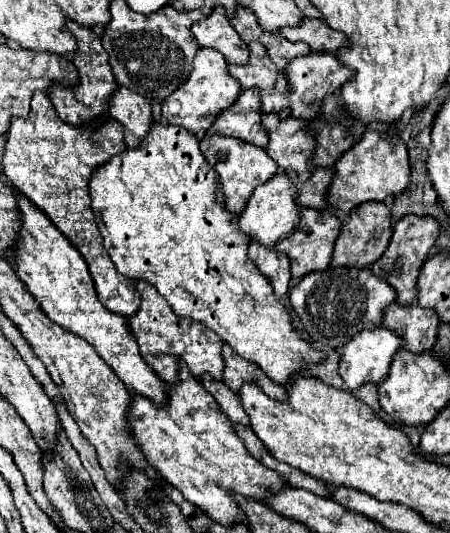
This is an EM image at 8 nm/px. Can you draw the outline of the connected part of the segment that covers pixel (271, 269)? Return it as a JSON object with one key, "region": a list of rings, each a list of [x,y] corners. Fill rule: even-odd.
{"region":[[[252,241],[248,247],[248,257],[258,267],[258,271],[270,281],[276,297],[284,299],[290,287],[290,261],[286,259],[286,255],[262,247],[258,241]]]}

